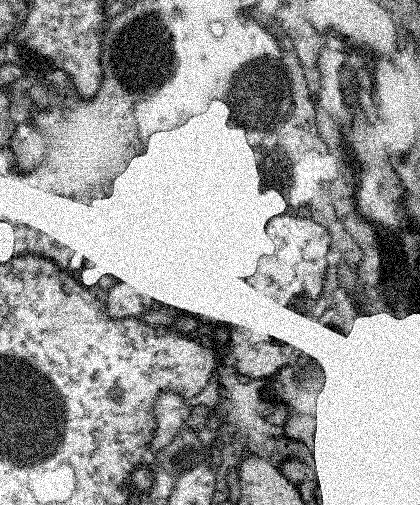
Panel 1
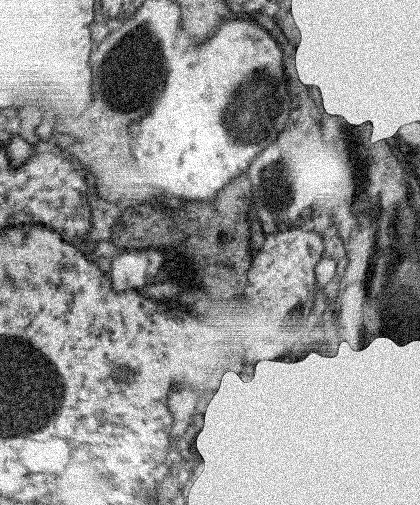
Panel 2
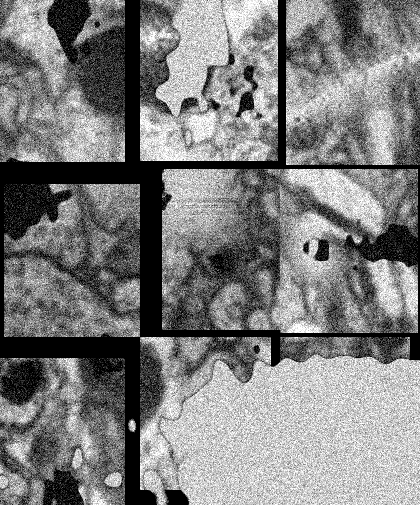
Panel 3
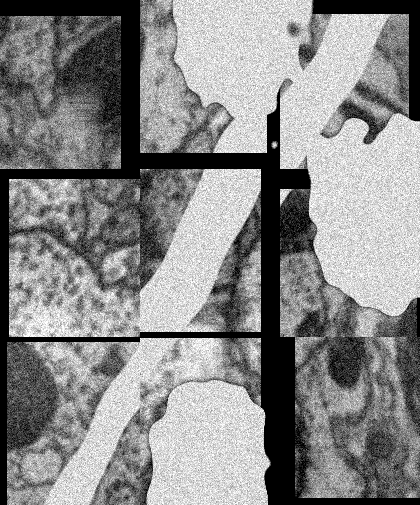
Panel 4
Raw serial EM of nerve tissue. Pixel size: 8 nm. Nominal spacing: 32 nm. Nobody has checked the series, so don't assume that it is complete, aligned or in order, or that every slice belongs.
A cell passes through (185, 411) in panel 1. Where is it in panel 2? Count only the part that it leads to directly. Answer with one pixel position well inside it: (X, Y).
(183, 404)

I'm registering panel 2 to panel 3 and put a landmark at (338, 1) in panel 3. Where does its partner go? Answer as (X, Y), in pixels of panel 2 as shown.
(353, 160)

